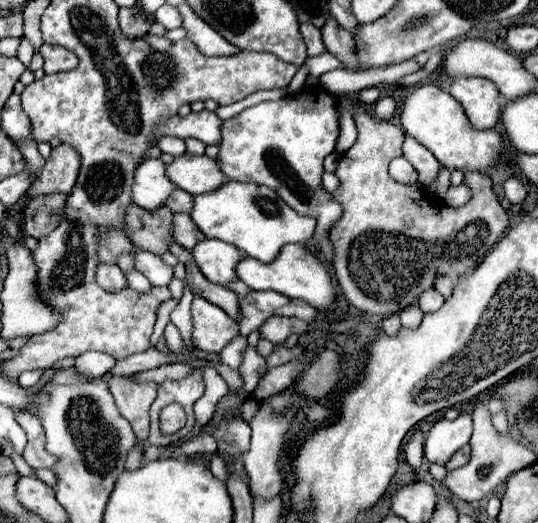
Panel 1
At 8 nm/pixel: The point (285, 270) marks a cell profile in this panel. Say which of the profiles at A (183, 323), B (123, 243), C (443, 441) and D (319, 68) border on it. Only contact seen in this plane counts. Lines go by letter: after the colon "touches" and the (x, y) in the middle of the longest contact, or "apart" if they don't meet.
A: apart
B: apart
C: apart
D: apart

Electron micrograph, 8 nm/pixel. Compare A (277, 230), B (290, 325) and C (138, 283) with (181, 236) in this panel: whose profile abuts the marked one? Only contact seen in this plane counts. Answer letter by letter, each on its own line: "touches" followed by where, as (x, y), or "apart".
A: touches (197, 226)
B: apart
C: apart

